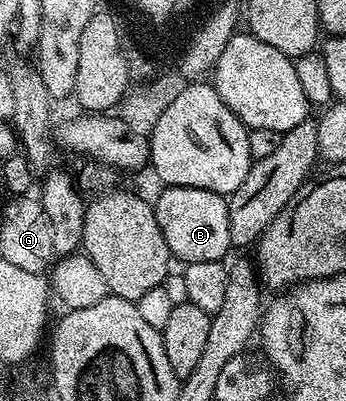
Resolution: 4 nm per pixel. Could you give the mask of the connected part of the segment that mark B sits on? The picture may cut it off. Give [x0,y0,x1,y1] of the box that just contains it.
[153,184,231,265]

